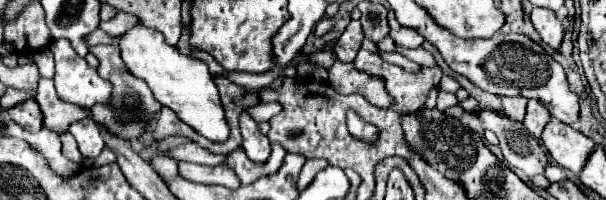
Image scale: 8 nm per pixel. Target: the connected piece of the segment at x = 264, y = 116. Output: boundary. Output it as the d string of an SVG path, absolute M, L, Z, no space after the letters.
M269 102L269 104L257 104L253 108L247 108L247 114L253 116L255 122L269 122L273 116L281 112L281 104Z

